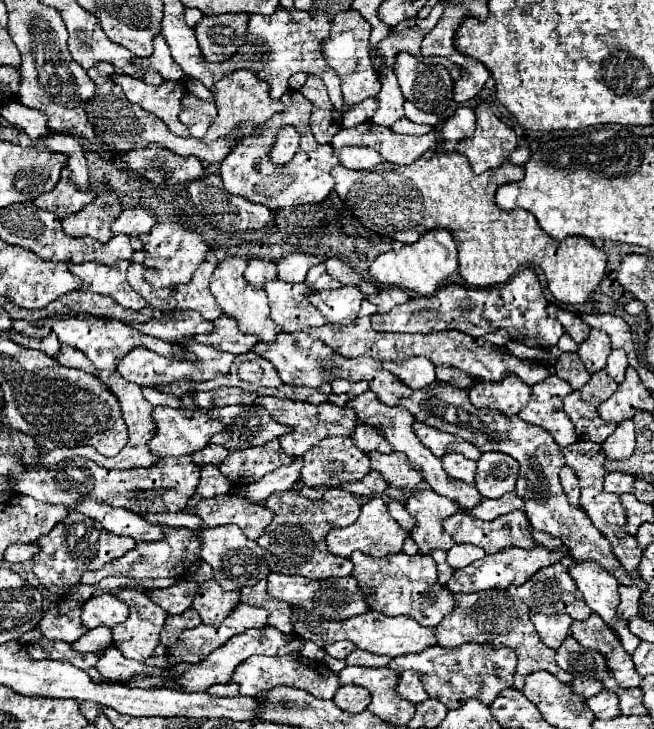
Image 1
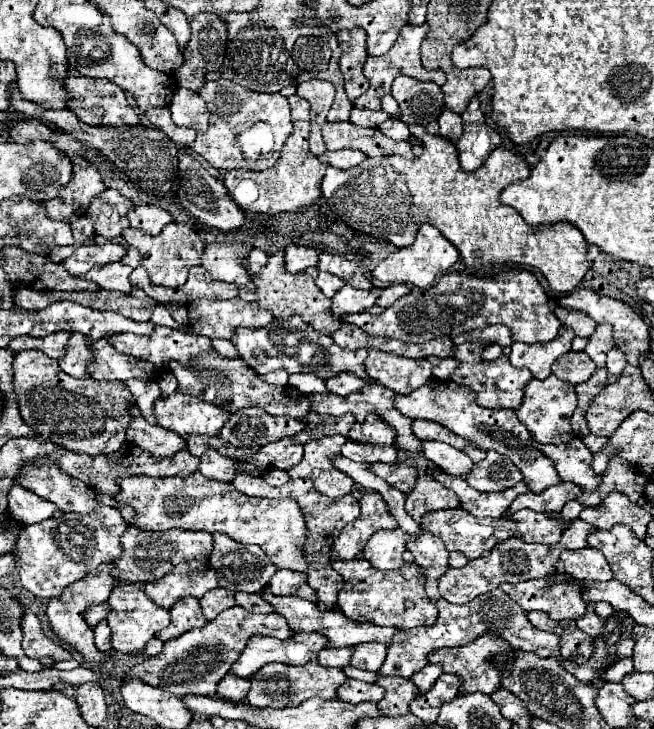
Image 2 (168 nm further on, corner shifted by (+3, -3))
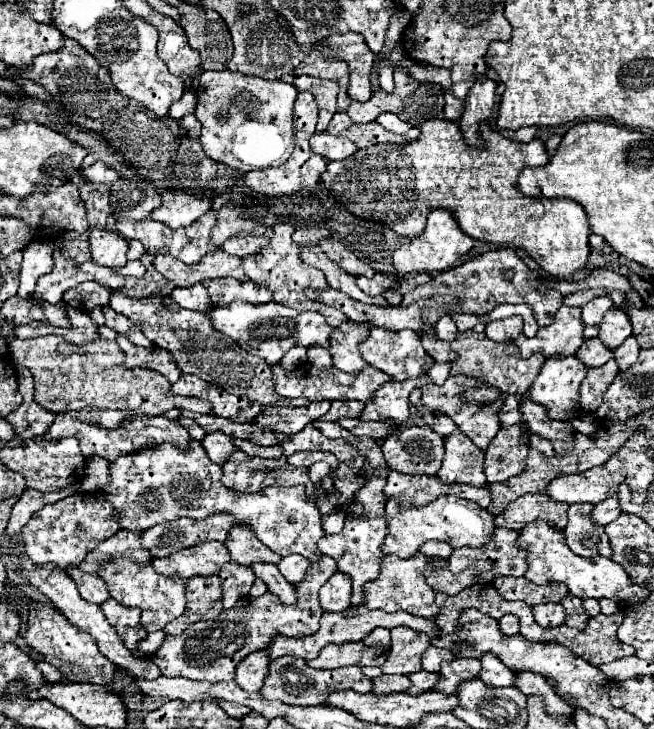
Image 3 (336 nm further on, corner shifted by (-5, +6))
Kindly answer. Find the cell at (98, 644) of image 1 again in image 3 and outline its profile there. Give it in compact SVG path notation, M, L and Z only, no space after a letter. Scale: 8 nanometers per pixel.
M109 599L101 605L107 621L115 627L119 637L123 639L127 649L137 649L137 643L145 639L145 631L139 627L139 609L127 609L121 603L115 603L115 599Z

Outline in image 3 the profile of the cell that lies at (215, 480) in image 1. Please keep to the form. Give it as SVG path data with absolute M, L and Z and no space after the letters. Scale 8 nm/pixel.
M215 431L215 433L207 433L205 439L201 441L203 449L207 451L209 459L217 465L223 465L227 463L227 459L237 451L237 447L233 445L233 439L223 435L221 431Z

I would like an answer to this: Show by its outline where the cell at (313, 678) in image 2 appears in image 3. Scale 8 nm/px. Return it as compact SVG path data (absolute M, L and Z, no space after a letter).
M279 657L279 659L271 661L271 665L269 665L269 673L263 681L261 695L265 699L279 699L287 705L309 707L309 705L323 705L323 699L327 699L327 695L331 691L343 691L343 689L353 689L357 693L369 693L371 681L355 665L353 667L339 667L339 669L331 669L331 671L321 671L321 669L309 667L305 659Z

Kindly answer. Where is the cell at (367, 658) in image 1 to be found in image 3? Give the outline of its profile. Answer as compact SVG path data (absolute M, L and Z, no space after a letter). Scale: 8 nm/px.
M379 627L379 629L371 631L369 635L365 635L363 643L369 645L369 647L383 647L383 649L389 649L389 647L391 647L391 637L389 637L389 631L387 631L387 629L381 629L381 627Z

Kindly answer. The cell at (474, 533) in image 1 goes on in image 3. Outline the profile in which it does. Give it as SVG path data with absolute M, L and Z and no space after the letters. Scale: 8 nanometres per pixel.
M439 497L431 505L417 509L399 509L395 501L389 501L385 507L387 519L387 537L383 543L383 553L409 559L425 541L445 541L451 547L483 547L493 539L495 523L493 515L479 507L477 503L463 501L459 497Z

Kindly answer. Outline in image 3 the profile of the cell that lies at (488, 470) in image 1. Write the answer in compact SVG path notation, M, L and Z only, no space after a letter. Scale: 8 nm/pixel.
M519 427L501 429L485 451L485 475L487 481L505 481L513 475L519 475L525 469L529 447L521 445Z

